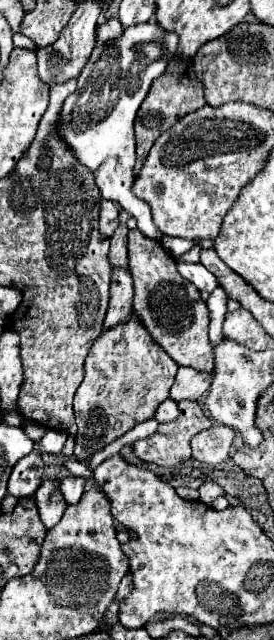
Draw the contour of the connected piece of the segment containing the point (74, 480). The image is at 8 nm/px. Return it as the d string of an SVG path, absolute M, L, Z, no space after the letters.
M68 476L68 478L60 480L58 490L62 492L64 500L66 500L68 504L72 504L72 502L78 502L78 500L80 500L80 496L82 496L82 492L84 492L84 482L86 482L84 476Z

